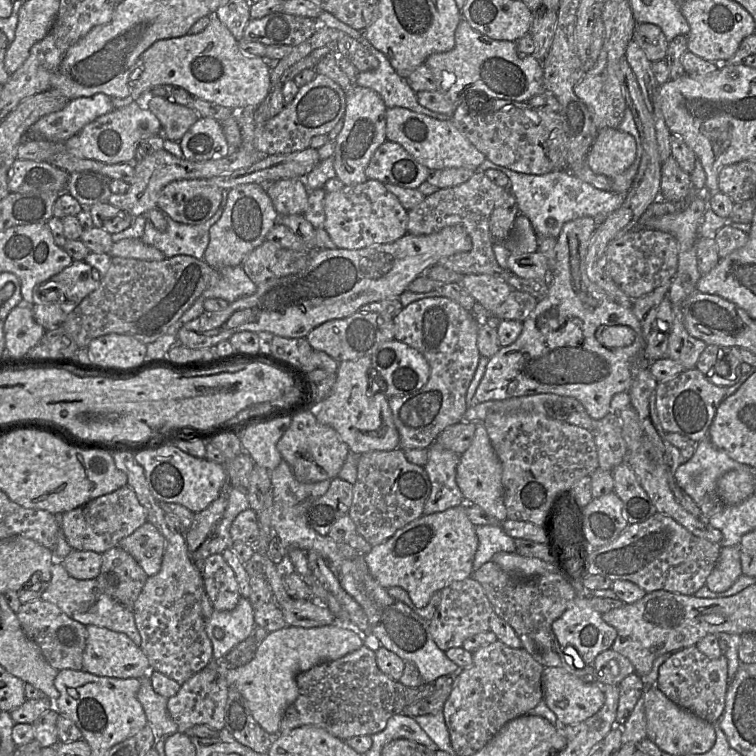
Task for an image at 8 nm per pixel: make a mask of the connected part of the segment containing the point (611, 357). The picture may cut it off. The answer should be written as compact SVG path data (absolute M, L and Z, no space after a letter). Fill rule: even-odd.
M582 217L563 226L557 238L556 264L549 277L545 275L547 295L538 301L533 312L522 322L519 337L512 344L500 347L489 359L472 405L550 393L577 399L592 419L599 420L611 412L610 403L615 394L629 391L631 366L643 354L646 339L633 307L612 300L587 275L586 256L598 223L595 218ZM543 311L556 313L556 317L540 322ZM616 325L634 330L635 340L632 344L607 348L599 342L596 331Z

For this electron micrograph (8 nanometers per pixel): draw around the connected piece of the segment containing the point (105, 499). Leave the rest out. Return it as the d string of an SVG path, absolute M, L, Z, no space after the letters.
M125 485L64 513L60 530L73 550L94 551L102 554L110 548L118 546L121 539L132 534L146 521L146 510L139 503L135 492Z

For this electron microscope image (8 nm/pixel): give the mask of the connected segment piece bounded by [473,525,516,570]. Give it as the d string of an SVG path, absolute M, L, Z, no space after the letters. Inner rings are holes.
M476 526L478 548L474 557L473 570L492 560L501 551L515 552L515 538L509 536L501 526Z

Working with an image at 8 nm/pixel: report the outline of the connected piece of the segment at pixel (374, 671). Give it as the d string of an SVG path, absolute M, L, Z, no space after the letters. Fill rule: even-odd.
M366 645L337 660L318 664L296 677L297 699L287 708L279 734L312 725L326 730L341 740L381 732L390 717L401 714L405 707L429 696L433 683L407 687L384 674L378 667L375 652Z

